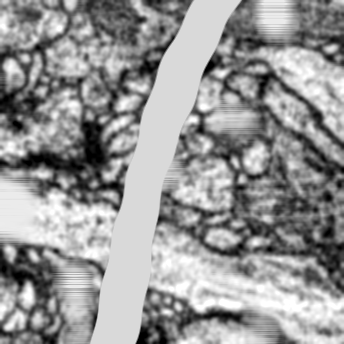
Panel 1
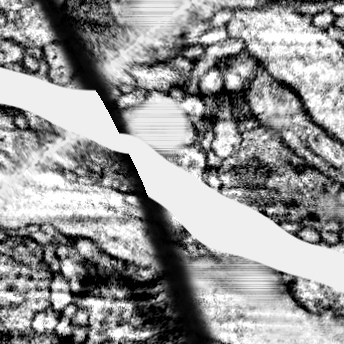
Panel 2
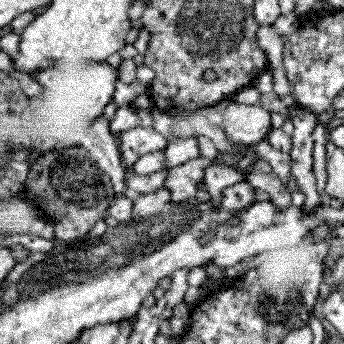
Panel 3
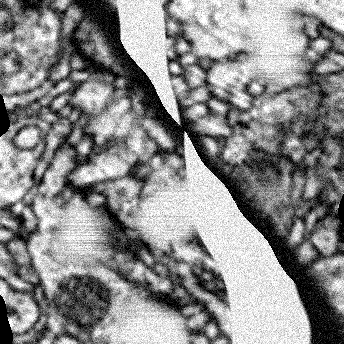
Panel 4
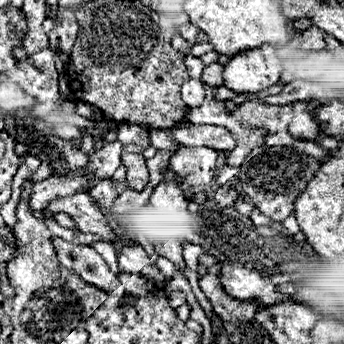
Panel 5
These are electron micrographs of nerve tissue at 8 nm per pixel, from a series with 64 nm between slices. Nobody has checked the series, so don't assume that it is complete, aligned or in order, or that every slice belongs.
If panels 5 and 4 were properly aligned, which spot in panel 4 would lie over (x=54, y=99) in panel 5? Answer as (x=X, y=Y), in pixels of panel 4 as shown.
(x=60, y=62)

